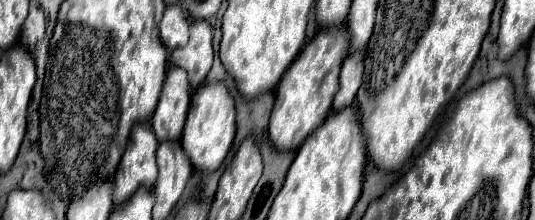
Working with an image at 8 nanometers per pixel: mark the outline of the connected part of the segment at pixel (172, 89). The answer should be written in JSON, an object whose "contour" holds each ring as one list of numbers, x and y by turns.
{"contour":[[168,66,164,88,152,116,152,130,160,142,180,140,190,106,190,84,184,68]]}

